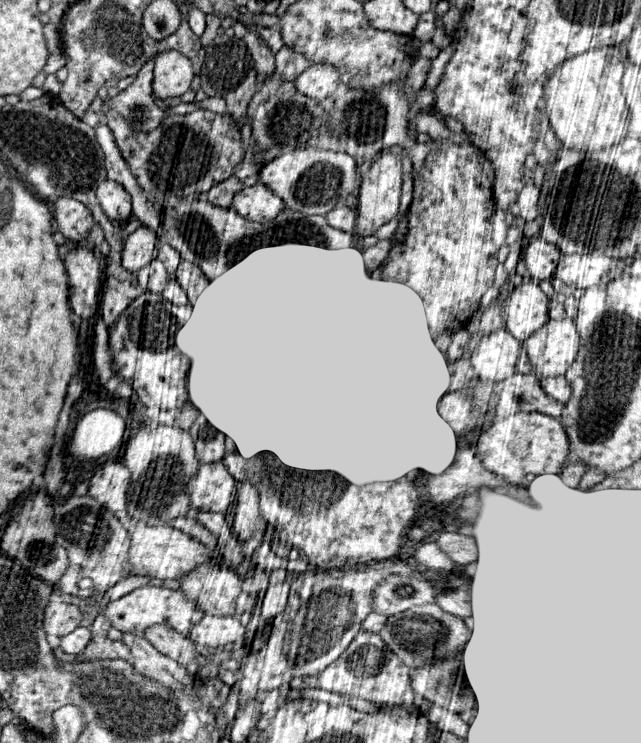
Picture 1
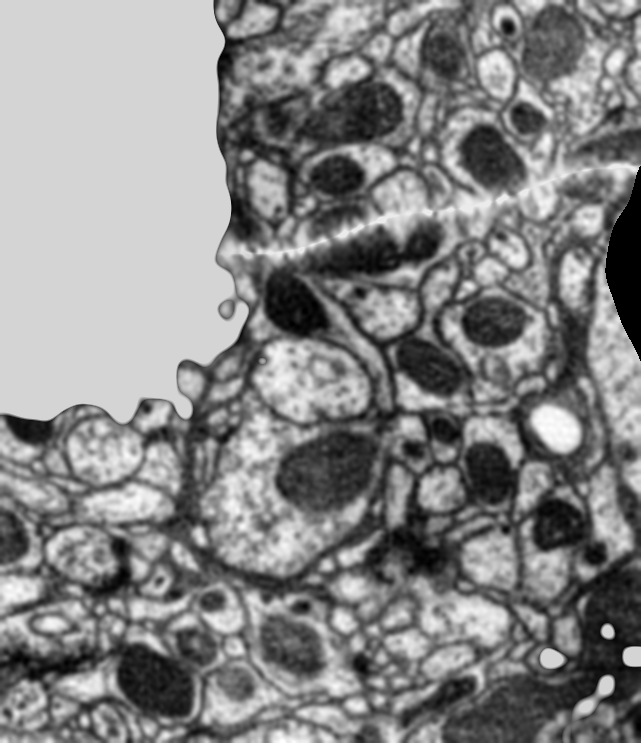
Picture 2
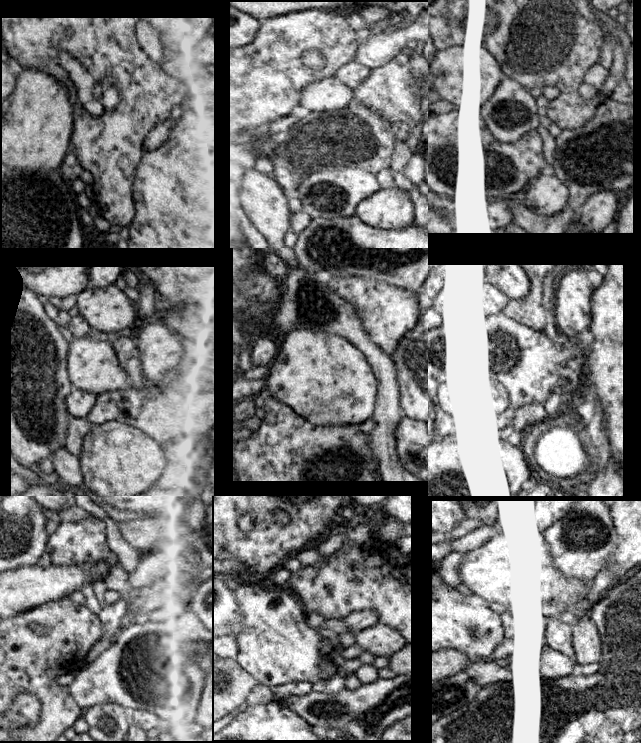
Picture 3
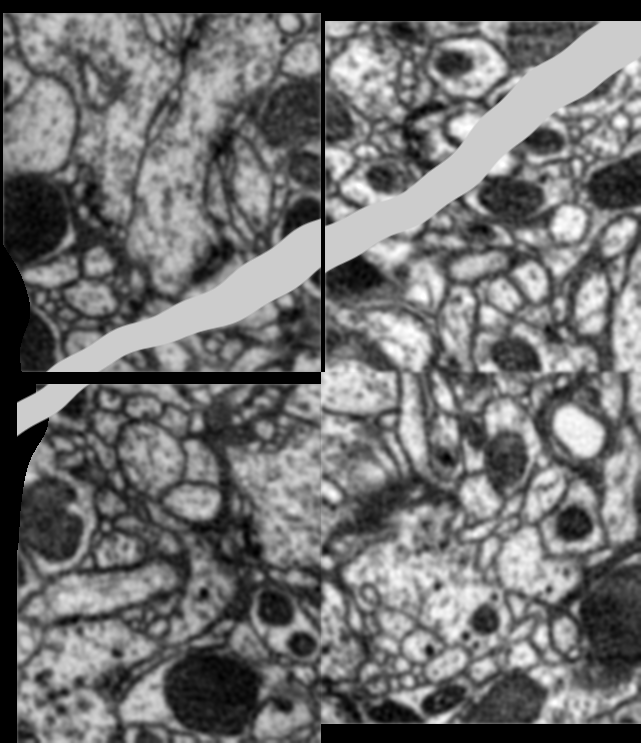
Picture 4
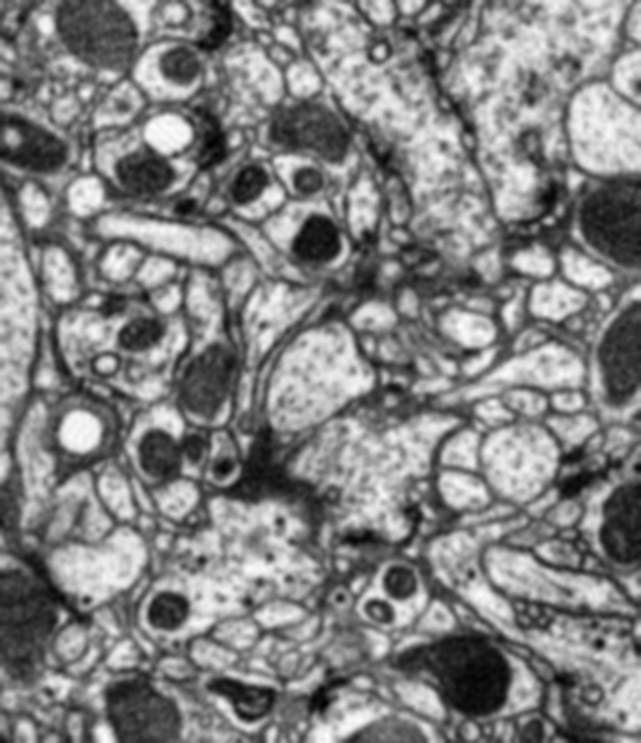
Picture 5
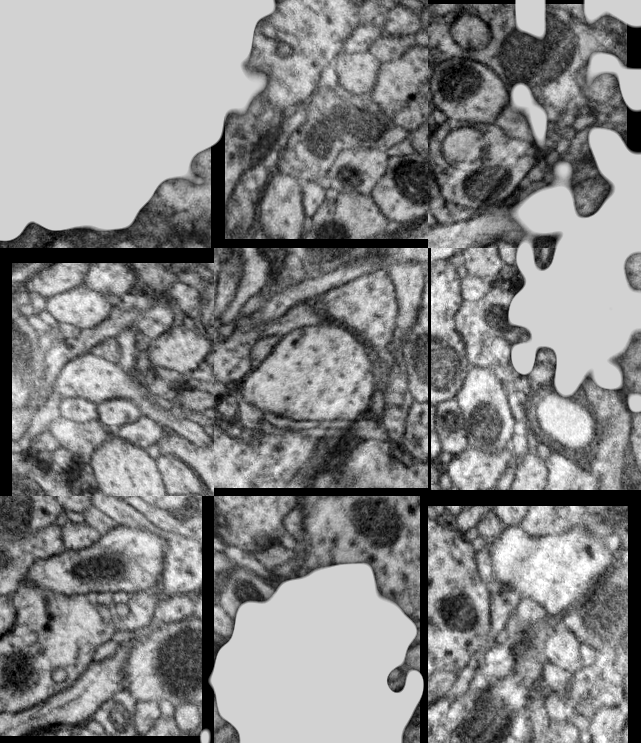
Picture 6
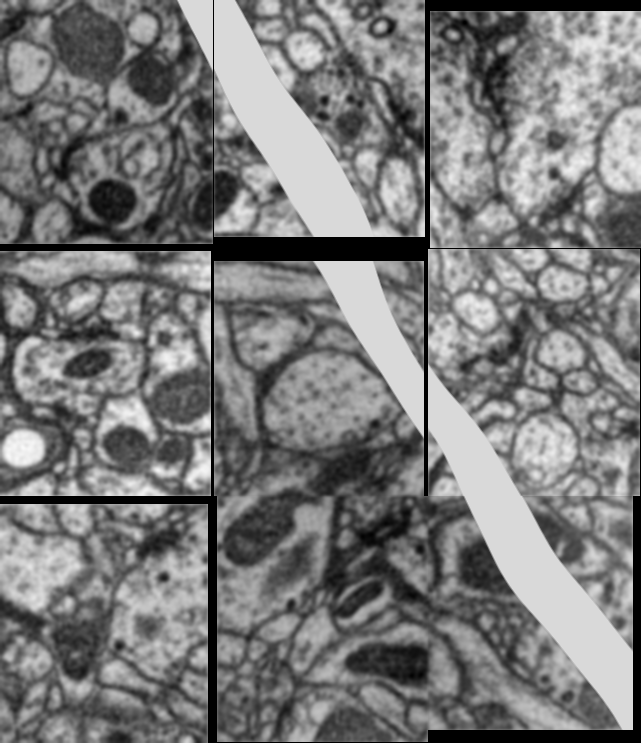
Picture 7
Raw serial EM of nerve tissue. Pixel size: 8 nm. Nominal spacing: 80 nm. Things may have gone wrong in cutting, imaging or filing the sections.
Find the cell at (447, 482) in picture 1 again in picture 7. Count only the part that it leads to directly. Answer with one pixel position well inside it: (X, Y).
(498, 436)

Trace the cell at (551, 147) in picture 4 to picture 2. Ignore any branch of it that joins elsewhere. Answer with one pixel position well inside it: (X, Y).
(528, 113)

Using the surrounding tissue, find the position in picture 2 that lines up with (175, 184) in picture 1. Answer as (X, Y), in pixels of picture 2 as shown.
(487, 181)

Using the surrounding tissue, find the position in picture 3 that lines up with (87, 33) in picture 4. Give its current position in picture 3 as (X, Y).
(75, 37)

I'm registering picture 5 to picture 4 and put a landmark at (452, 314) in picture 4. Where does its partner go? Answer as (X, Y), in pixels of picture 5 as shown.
(213, 293)

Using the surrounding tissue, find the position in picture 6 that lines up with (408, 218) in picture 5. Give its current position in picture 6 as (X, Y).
(236, 215)

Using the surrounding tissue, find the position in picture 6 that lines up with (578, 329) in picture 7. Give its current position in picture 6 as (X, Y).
(62, 353)

